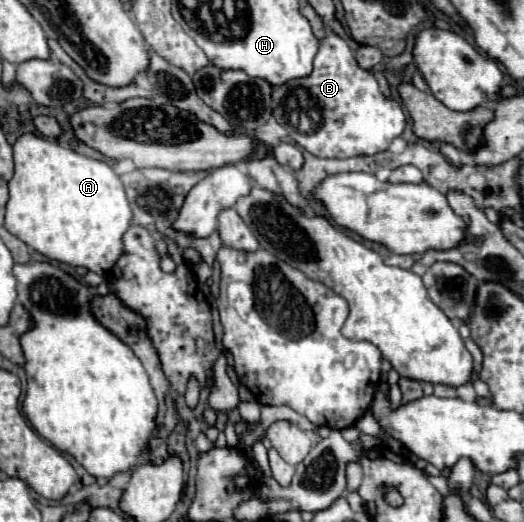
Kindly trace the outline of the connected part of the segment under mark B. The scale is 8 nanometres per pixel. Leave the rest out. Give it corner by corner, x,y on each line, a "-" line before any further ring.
333,30
319,40
313,72
273,88
271,102
273,118
289,132
289,138
319,158
379,154
405,130
405,114
401,106
381,94
373,74
357,66
353,50

